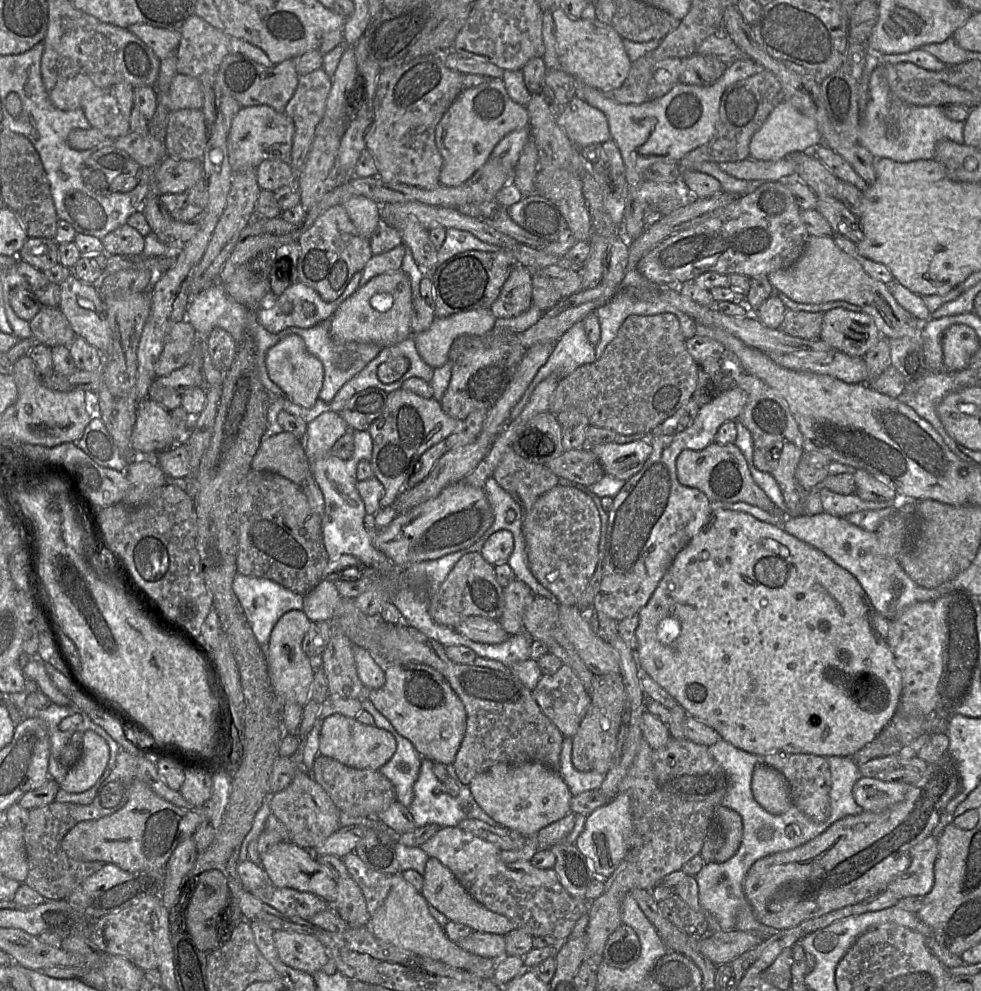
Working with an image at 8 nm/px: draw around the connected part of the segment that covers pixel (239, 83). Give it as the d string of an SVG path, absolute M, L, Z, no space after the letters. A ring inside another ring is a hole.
M228 54L222 60L215 78L215 92L218 99L223 95L233 97L241 107L268 105L277 112L284 112L298 85L299 75L295 59L287 59L272 67L265 67L243 56Z

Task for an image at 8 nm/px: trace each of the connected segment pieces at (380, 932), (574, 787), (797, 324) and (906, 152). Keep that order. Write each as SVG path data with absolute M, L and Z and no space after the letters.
M400 872L392 875L391 889L379 908L371 915L367 927L384 943L410 951L416 955L442 962L454 968L470 971L476 955L464 951L450 941L437 921L428 911L429 904Z
M564 737L558 773L567 784L571 794L576 796L588 790L599 789L606 775L598 772L582 772L577 770L572 763L572 750L572 738Z
M787 309L778 329L788 335L804 339L820 336L823 312L807 312Z
M918 48L906 53L880 55L881 63L872 71L869 81L869 99L863 111L860 123L858 143L866 148L875 158L890 158L897 162L910 162L921 159L933 159L936 144L943 139L948 139L958 144L964 143L964 122L954 121L945 115L945 106L917 106L903 102L890 89L887 79L885 64L910 62L926 70L940 71L947 67L932 54Z

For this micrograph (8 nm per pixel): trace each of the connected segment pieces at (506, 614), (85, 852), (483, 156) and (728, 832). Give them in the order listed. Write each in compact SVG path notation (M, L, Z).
M515 579L503 587L503 595L505 606L499 623L509 635L518 634L525 630L524 610L533 600L535 594L526 583Z
M135 780L127 803L120 810L97 820L77 823L63 837L61 847L75 860L114 864L128 872L161 869L176 847L193 836L202 821L202 808L179 808L159 797L145 782Z
M488 78L476 87L462 90L436 126L436 146L443 158L443 166L439 176L440 184L457 187L467 181L486 163L502 138L521 128L529 128L529 113L525 106L515 102L509 96L502 78Z
M720 805L715 810L714 820L724 837L724 842L715 855L715 862L723 863L732 858L741 845L743 838L742 817L736 811Z

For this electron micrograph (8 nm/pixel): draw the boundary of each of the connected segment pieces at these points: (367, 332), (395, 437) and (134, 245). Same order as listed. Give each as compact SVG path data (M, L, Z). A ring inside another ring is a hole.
M401 269L370 279L344 300L330 318L330 334L339 343L373 344L380 348L397 344L411 334L412 291L408 275Z
M399 388L390 392L382 414L368 428L372 438L372 457L369 461L373 476L384 486L380 500L381 508L393 505L409 478L409 466L431 446L445 440L457 431L462 420L446 414L434 398L424 398L411 391Z
M124 224L101 239L107 255L140 256L145 238L128 224Z

